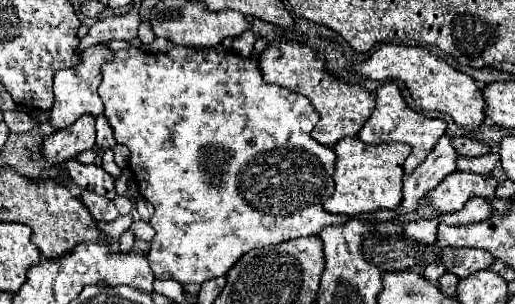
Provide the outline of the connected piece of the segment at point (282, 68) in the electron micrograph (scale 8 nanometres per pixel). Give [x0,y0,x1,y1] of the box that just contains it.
[258,41,374,147]

